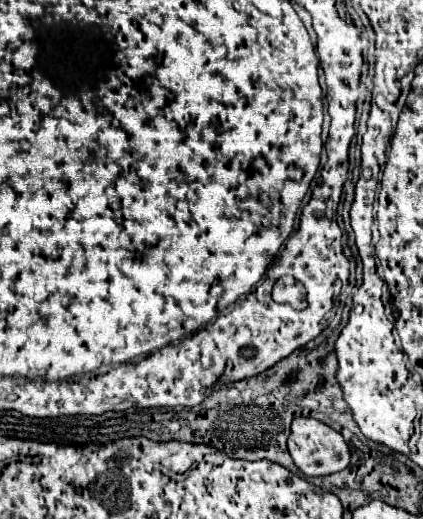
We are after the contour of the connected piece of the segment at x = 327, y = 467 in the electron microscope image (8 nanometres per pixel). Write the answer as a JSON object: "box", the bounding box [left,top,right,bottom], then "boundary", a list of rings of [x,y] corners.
{"box":[288,417,350,477],"boundary":[[[296,417],[292,421],[292,431],[288,437],[288,453],[294,461],[294,465],[306,475],[306,477],[322,477],[330,473],[338,473],[348,467],[350,463],[350,449],[344,441],[344,437],[334,431],[332,427],[324,425],[318,419],[312,417]]]}

